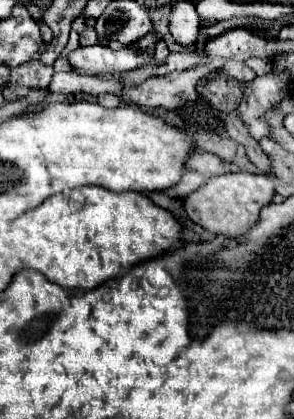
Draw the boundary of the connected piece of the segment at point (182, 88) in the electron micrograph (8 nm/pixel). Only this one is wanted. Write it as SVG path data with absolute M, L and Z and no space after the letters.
M187 69L165 77L151 77L139 87L125 85L123 97L127 103L135 103L139 107L177 109L183 103L183 97L197 99L195 85L197 75L193 75L193 69Z

